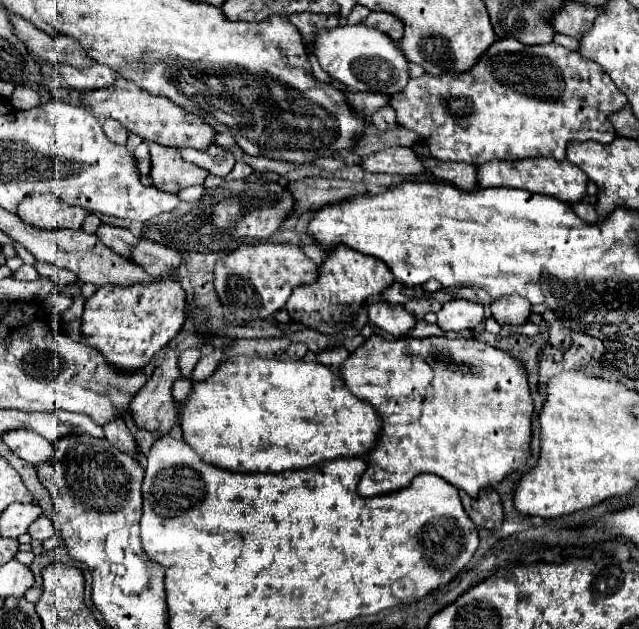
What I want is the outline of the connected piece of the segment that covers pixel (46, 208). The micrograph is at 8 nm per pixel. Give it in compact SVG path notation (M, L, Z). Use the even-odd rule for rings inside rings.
M39 193L39 195L27 195L21 201L17 215L21 215L25 223L41 229L59 229L59 227L81 229L87 211L83 207L63 203L63 199L59 199L53 193Z

